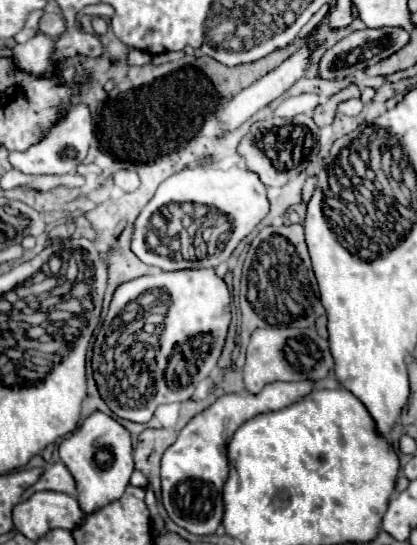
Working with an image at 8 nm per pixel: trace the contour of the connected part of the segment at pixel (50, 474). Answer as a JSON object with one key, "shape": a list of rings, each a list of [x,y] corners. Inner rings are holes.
{"shape":[[[62,462],[48,464],[44,468],[42,478],[24,492],[24,500],[28,500],[34,492],[40,492],[40,490],[56,490],[56,492],[66,492],[76,496],[76,480],[72,478],[70,470]]]}

